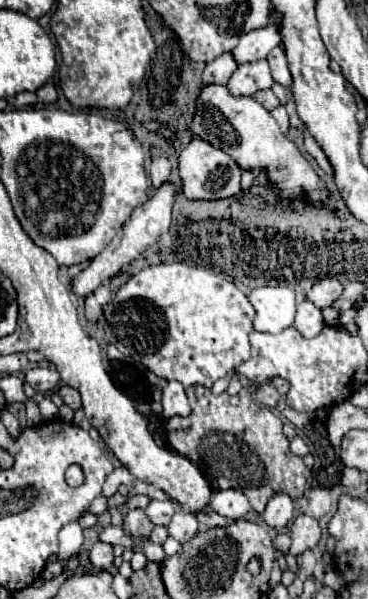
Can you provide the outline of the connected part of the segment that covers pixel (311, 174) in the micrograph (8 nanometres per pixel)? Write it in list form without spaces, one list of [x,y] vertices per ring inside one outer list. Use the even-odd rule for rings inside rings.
[[[203,85],[199,91],[191,129],[197,137],[231,155],[241,169],[267,169],[271,181],[275,183],[275,191],[281,197],[293,199],[305,195],[305,199],[309,201],[325,201],[329,197],[329,191],[321,177],[309,165],[309,161],[303,159],[299,149],[287,137],[281,135],[271,113],[261,107],[255,97],[235,97],[227,85]]]

